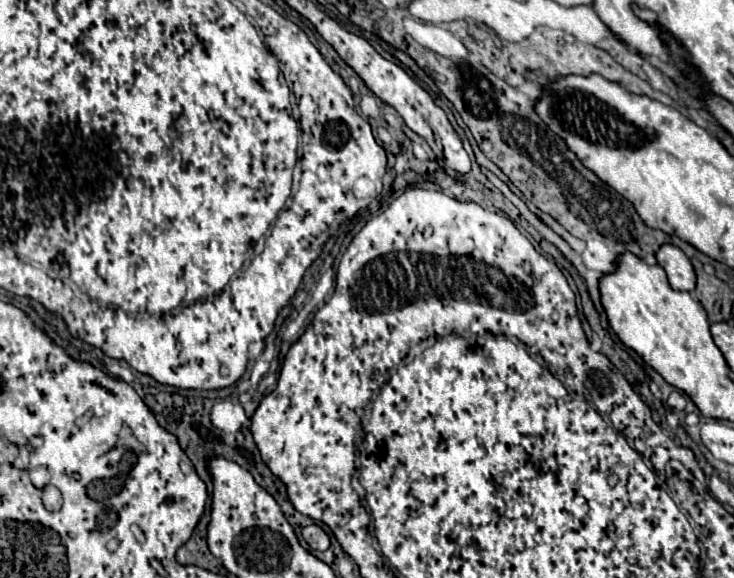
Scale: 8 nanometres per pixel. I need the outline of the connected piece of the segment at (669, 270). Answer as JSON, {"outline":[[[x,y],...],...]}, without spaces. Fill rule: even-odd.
{"outline":[[[664,244],[656,252],[656,260],[666,270],[668,280],[670,280],[670,286],[674,290],[692,292],[696,288],[694,268],[692,268],[688,256],[680,248],[676,248],[672,244]]]}

